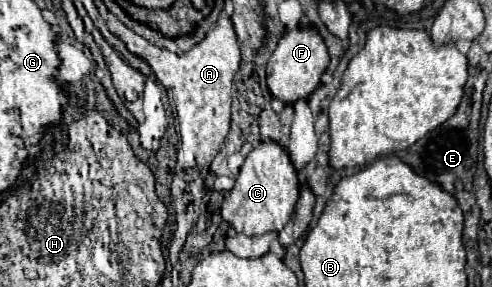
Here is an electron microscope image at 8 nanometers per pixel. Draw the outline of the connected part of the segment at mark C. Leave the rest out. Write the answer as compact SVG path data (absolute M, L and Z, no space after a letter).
M261 141L247 157L235 179L235 187L225 195L221 205L223 219L235 231L247 235L263 235L281 231L295 209L299 197L299 179L289 153L277 141Z

